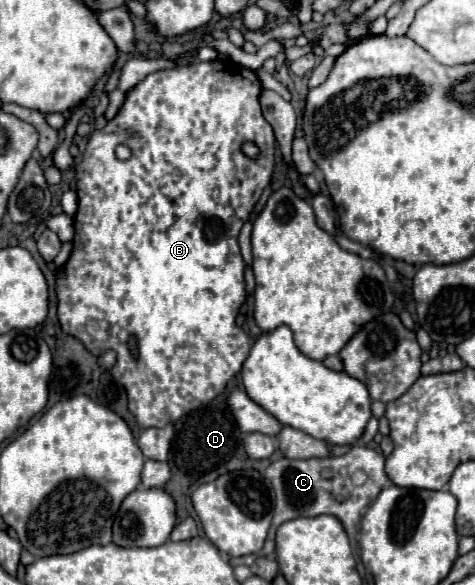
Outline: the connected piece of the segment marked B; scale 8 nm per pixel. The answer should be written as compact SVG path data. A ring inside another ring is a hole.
M188 62L178 64L176 68L164 68L158 72L148 74L144 80L140 80L132 90L128 90L126 100L118 114L102 128L92 132L86 150L82 154L80 164L74 168L76 178L76 194L78 194L78 212L74 216L74 250L70 260L66 262L64 270L56 276L56 290L60 298L58 306L58 320L66 334L76 336L84 342L84 346L100 354L104 348L114 348L118 352L118 362L110 370L116 382L124 382L122 386L128 392L128 408L136 416L138 424L142 428L164 428L168 422L178 422L184 414L212 402L220 392L224 392L226 382L236 376L248 358L248 352L252 348L252 340L248 334L244 334L242 328L236 326L236 314L244 302L246 294L246 282L244 282L244 262L240 256L238 246L238 232L242 224L248 220L252 208L260 200L264 188L272 180L274 170L274 130L264 120L262 108L260 108L260 92L262 84L256 76L256 72L238 66L234 62ZM244 142L254 142L260 148L258 158L248 158L242 152ZM118 144L126 144L132 150L132 156L128 160L118 160L114 150ZM130 336L136 336L138 340L138 354L132 354L128 348Z

